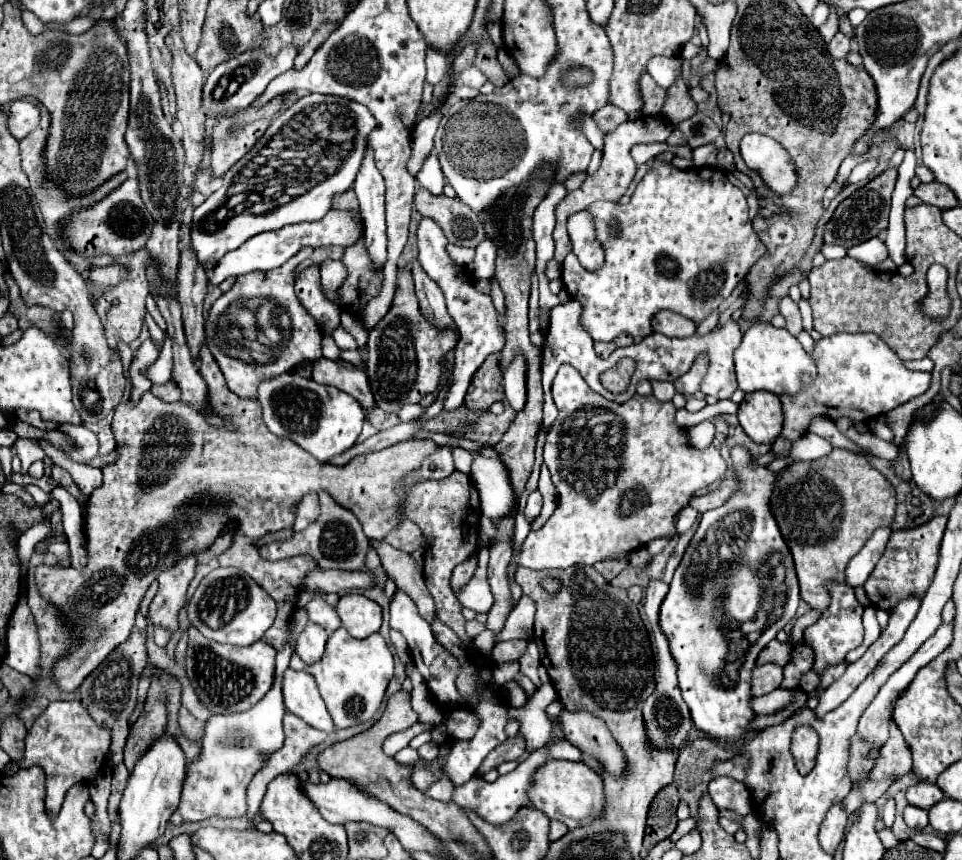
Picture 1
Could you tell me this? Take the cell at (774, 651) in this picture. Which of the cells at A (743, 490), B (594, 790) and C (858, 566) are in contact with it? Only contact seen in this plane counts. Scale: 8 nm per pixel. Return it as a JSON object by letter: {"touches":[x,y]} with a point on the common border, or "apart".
{"A":{"touches":[762,649]},"B":"apart","C":"apart"}

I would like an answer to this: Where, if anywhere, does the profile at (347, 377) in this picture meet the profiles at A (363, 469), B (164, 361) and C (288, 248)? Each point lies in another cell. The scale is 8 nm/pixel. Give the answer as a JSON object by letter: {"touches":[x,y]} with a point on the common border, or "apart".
{"A":"apart","B":"apart","C":"apart"}

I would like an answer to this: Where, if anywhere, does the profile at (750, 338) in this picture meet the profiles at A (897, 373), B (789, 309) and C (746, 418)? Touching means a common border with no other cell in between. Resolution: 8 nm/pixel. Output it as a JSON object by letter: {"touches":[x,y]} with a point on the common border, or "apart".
{"A":{"touches":[801,377]},"B":{"touches":[789,332]},"C":{"touches":[764,390]}}

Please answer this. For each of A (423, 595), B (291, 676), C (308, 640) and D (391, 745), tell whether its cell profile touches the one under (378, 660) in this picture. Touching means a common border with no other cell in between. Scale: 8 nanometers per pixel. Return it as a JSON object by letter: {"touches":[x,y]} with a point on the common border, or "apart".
{"A":"apart","B":{"touches":[321,697]},"C":{"touches":[322,653]},"D":"apart"}

